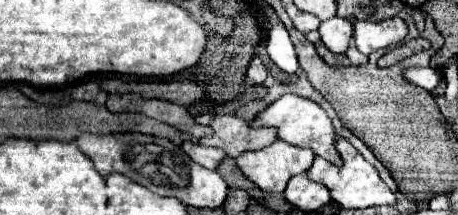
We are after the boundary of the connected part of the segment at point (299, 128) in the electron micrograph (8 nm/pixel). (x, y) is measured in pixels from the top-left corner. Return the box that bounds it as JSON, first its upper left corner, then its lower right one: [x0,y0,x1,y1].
[251,95,341,165]

